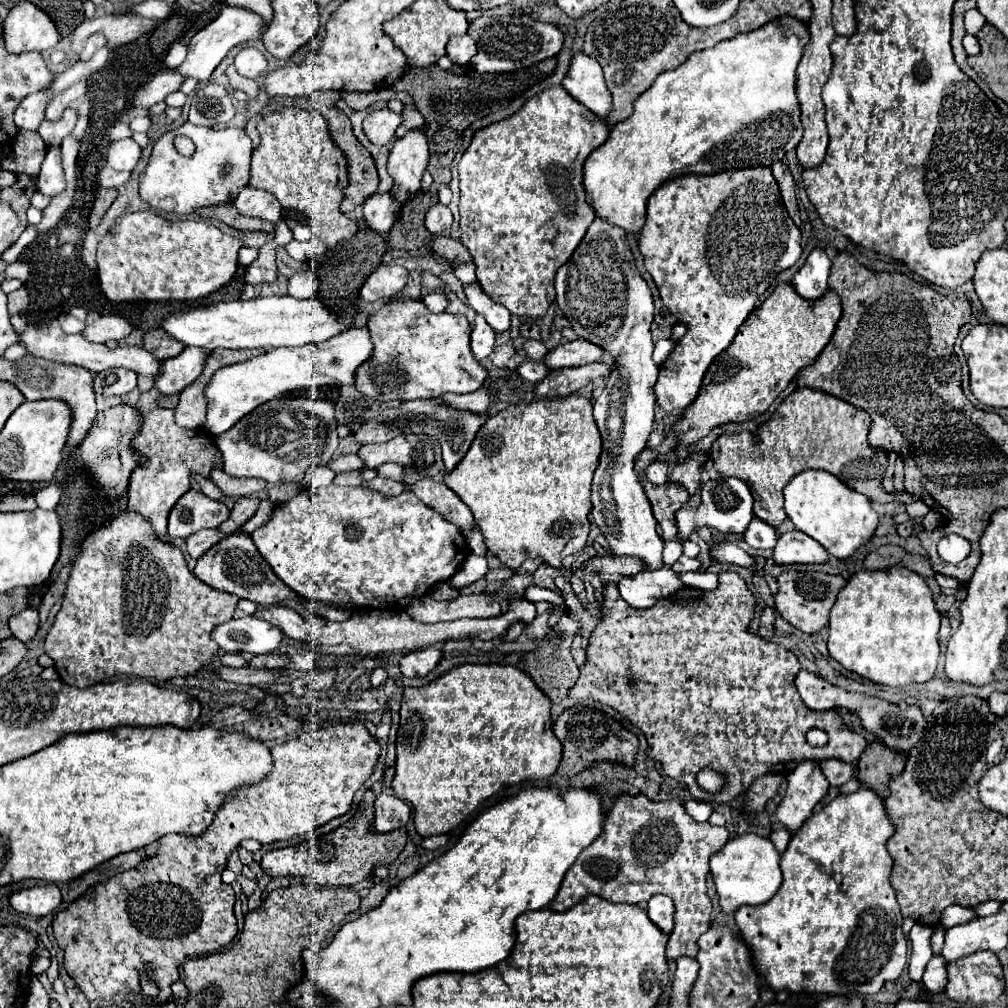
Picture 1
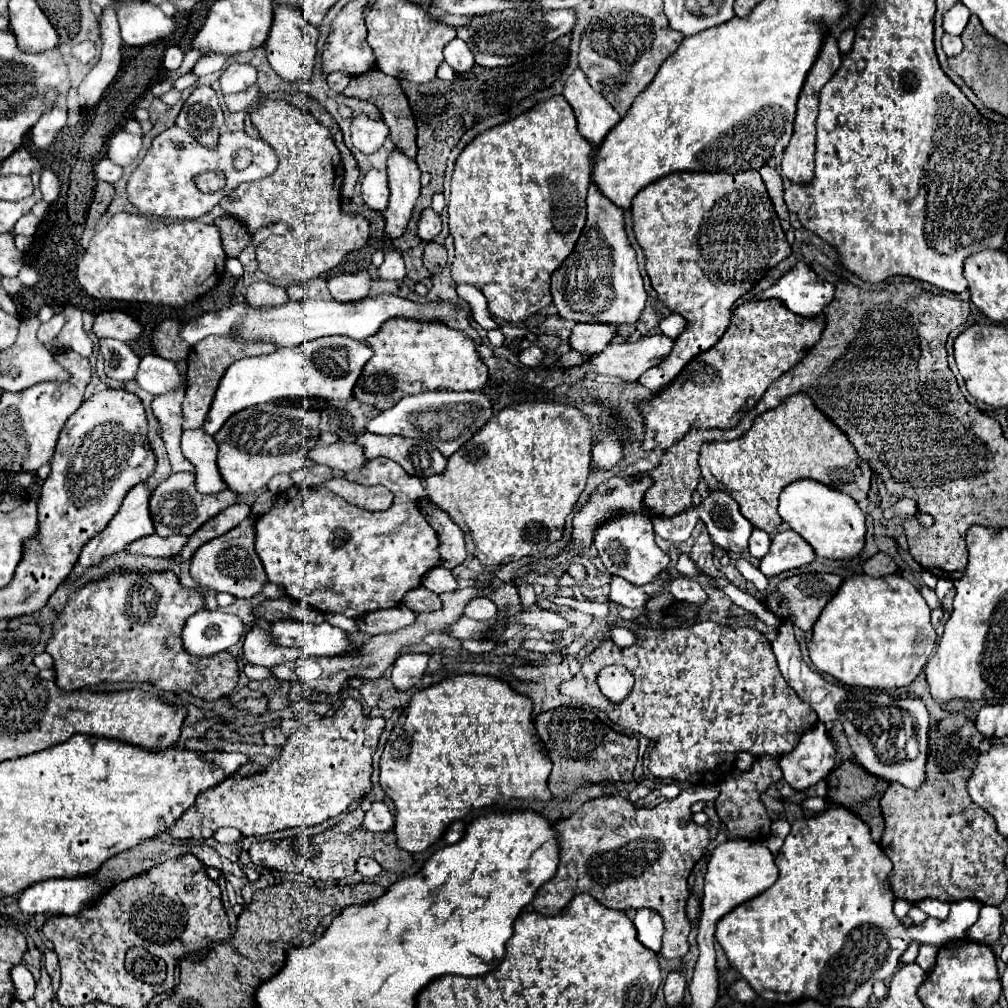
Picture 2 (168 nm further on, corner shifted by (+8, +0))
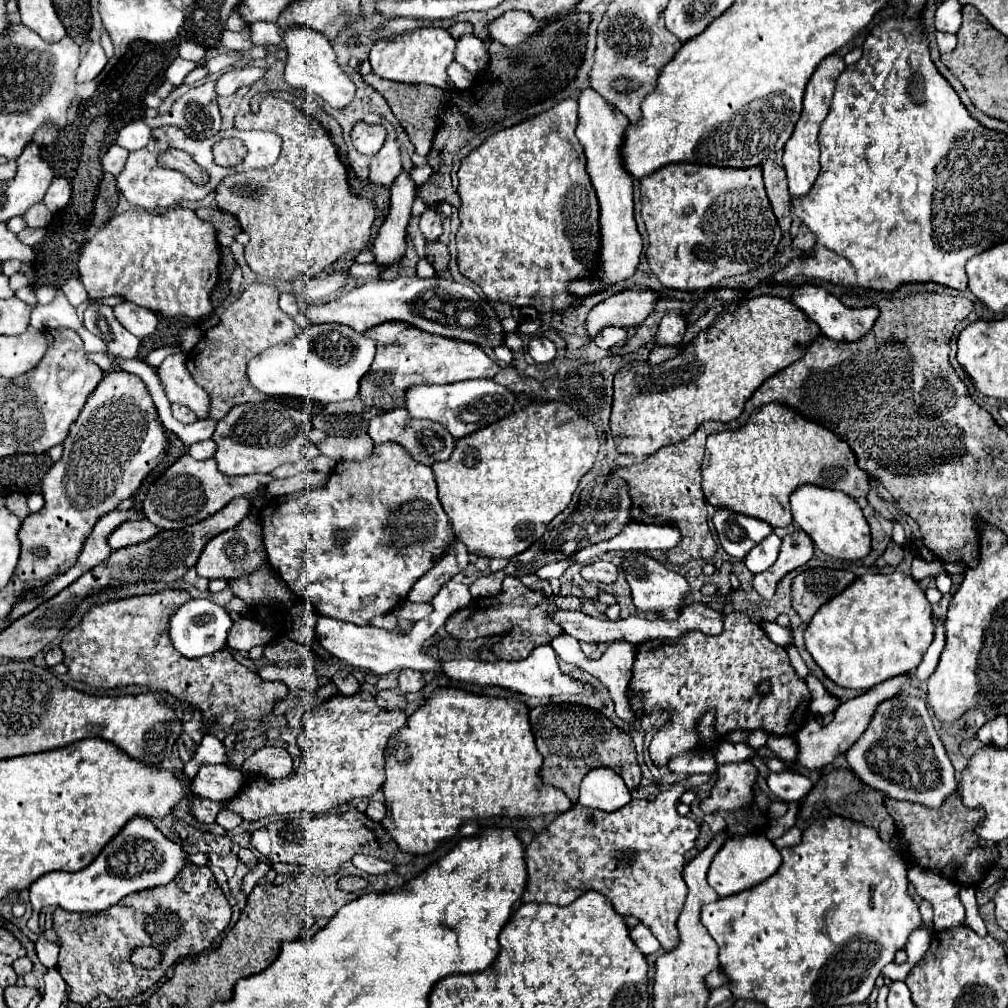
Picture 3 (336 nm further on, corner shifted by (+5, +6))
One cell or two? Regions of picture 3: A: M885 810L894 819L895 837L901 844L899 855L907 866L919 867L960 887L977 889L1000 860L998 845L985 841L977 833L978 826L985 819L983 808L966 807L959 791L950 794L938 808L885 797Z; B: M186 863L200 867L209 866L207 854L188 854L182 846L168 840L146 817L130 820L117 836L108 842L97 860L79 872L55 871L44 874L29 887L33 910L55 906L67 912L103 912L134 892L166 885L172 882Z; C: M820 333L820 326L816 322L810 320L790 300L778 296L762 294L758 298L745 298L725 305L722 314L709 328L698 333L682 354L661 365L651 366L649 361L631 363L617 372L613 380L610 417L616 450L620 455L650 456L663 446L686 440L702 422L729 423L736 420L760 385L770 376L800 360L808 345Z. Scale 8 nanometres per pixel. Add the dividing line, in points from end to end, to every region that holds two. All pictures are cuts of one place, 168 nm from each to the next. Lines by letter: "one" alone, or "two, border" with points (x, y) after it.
A: one
B: one
C: one

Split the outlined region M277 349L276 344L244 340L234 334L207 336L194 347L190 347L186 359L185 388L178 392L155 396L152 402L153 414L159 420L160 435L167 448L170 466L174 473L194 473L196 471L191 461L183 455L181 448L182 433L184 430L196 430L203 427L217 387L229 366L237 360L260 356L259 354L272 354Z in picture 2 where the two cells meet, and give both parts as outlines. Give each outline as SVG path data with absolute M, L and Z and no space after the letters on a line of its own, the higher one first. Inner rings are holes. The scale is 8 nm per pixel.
M212 335L203 338L202 341L190 347L188 358L186 359L186 375L185 375L185 395L182 404L184 430L196 430L203 427L203 423L208 416L209 409L226 370L237 360L248 357L272 354L277 351L276 344L268 342L257 342L252 340L244 340L238 335Z
M186 389L178 392L170 392L155 396L152 402L153 414L156 416L159 426L160 435L167 448L167 454L170 466L174 473L192 472L196 470L185 455L181 448L181 438L183 433L182 422L183 412L182 404Z

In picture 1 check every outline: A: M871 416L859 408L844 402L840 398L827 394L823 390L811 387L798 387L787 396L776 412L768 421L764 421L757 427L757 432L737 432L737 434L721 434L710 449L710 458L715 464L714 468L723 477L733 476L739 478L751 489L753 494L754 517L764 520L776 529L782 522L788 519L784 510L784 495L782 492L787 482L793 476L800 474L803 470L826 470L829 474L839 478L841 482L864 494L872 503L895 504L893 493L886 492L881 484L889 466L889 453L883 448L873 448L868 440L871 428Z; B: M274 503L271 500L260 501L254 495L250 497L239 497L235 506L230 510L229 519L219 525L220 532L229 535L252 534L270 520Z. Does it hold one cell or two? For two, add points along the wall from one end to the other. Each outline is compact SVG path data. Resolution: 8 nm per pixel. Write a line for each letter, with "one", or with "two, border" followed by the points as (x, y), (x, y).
A: one
B: two, border (260, 501), (254, 514), (236, 532)

